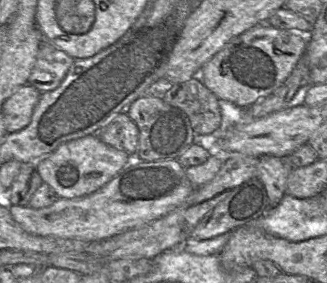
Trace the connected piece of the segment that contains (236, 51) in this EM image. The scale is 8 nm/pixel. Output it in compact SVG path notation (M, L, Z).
M257 24L228 42L204 65L203 83L219 100L248 108L271 95L306 54L308 39L301 33Z

